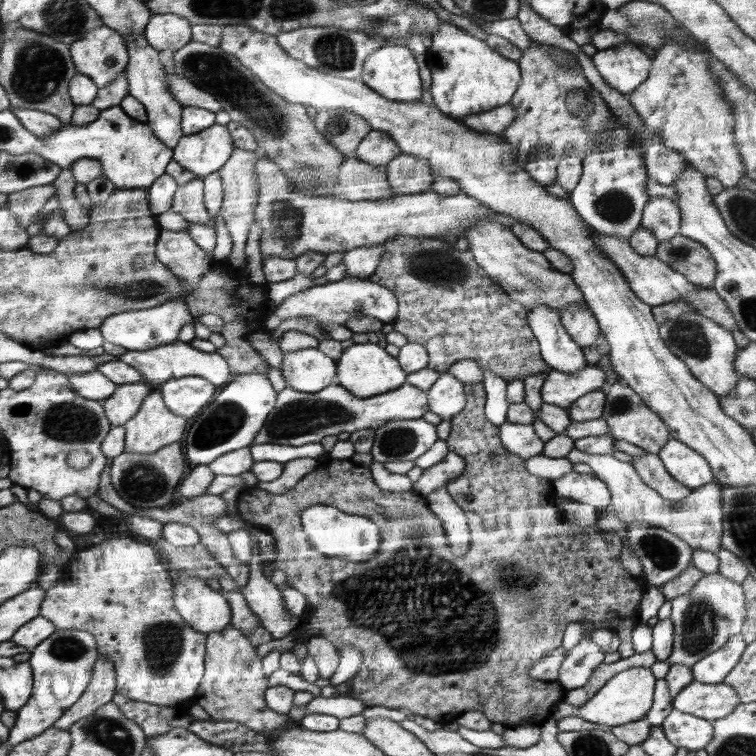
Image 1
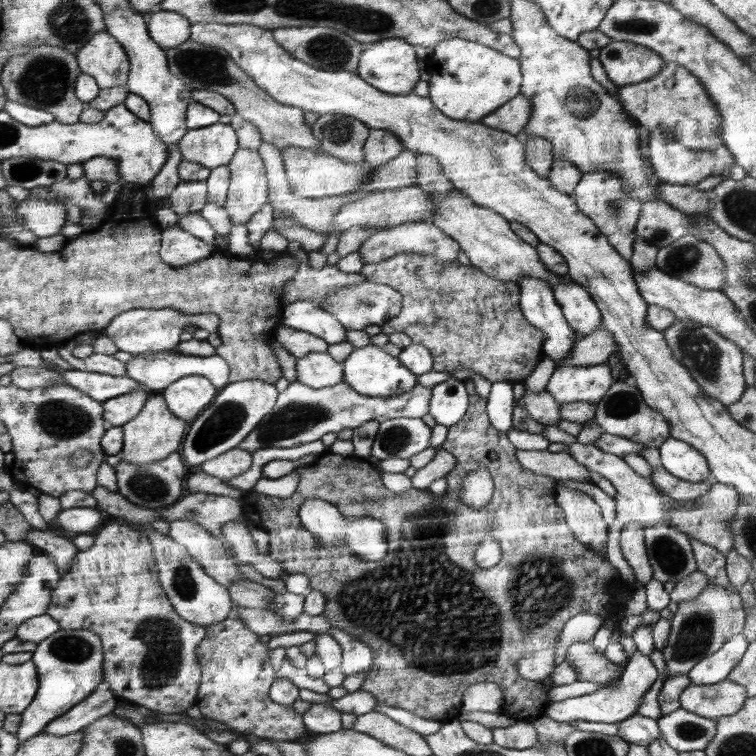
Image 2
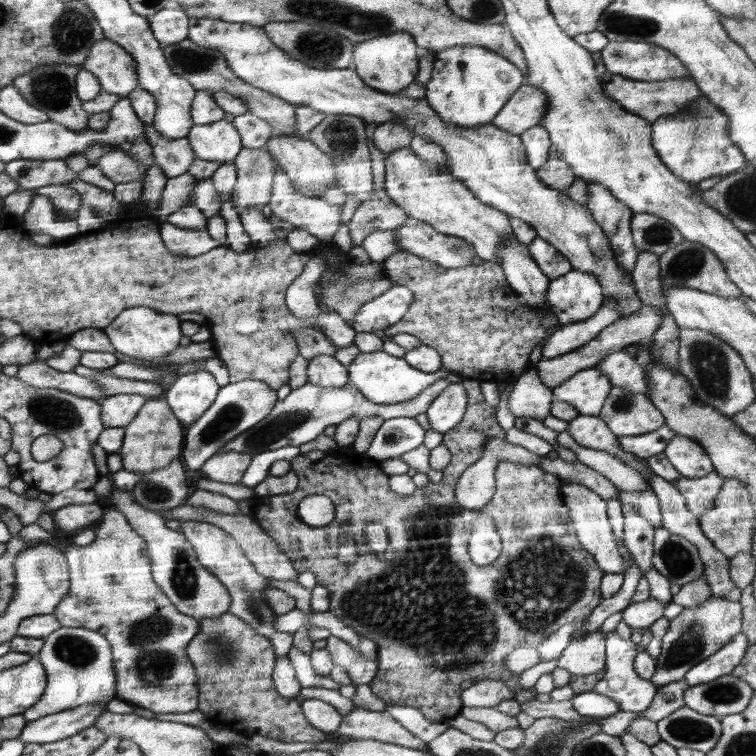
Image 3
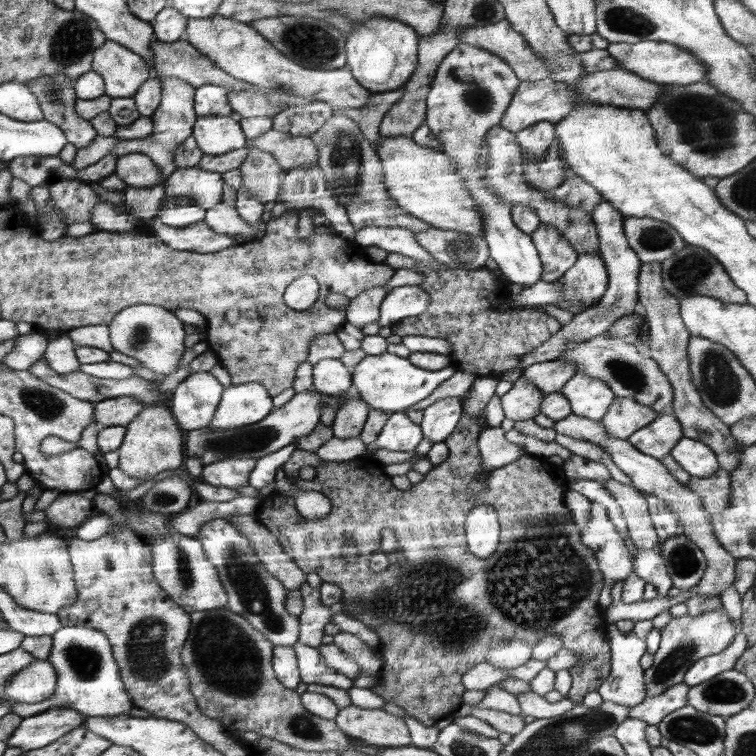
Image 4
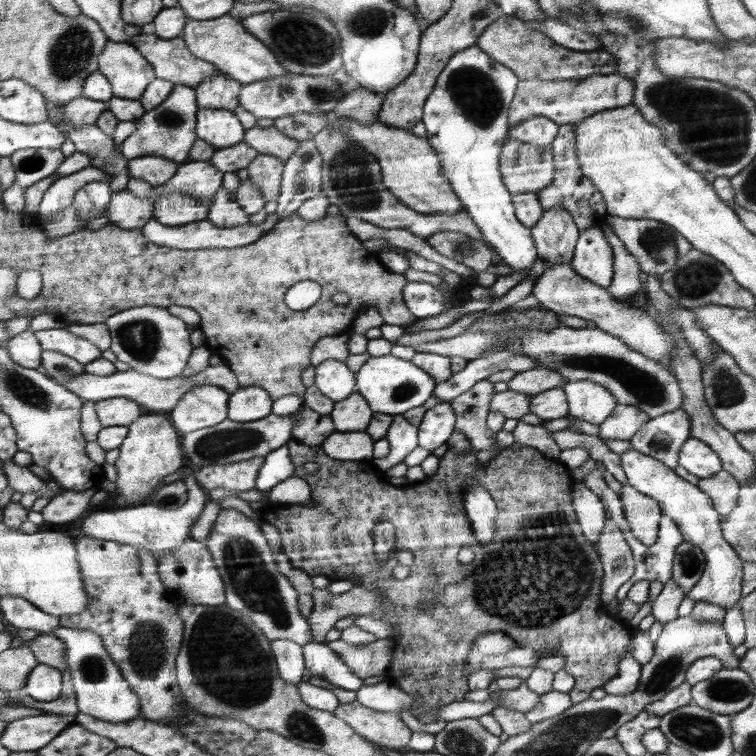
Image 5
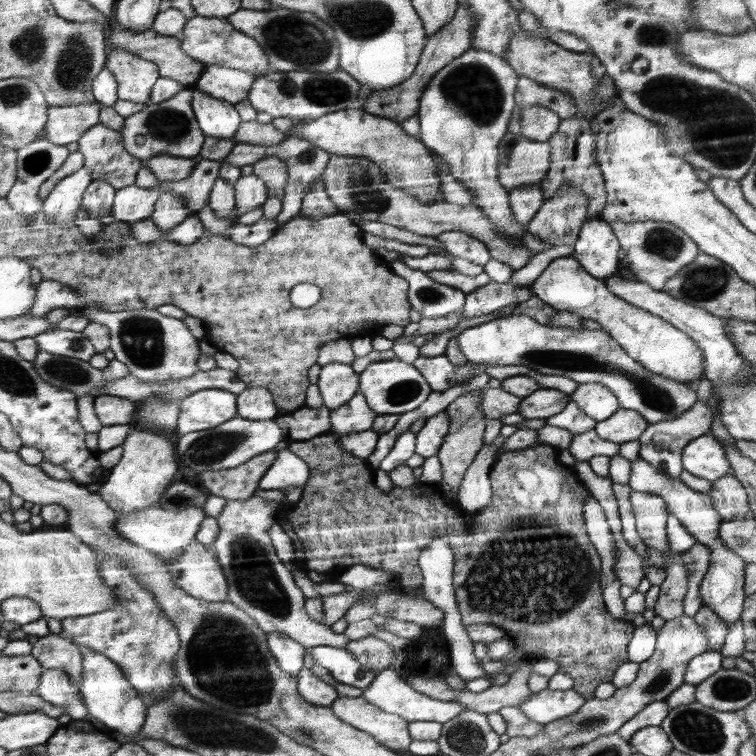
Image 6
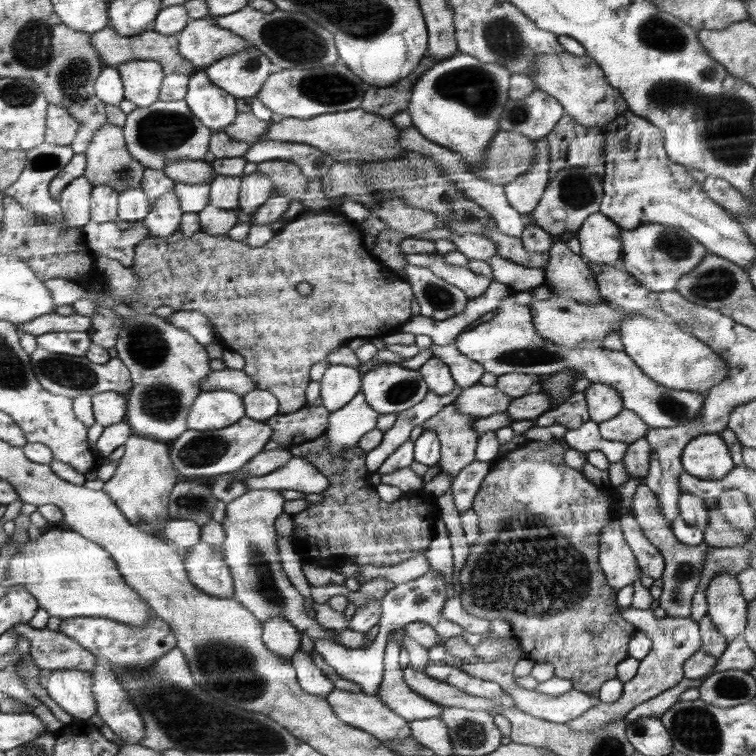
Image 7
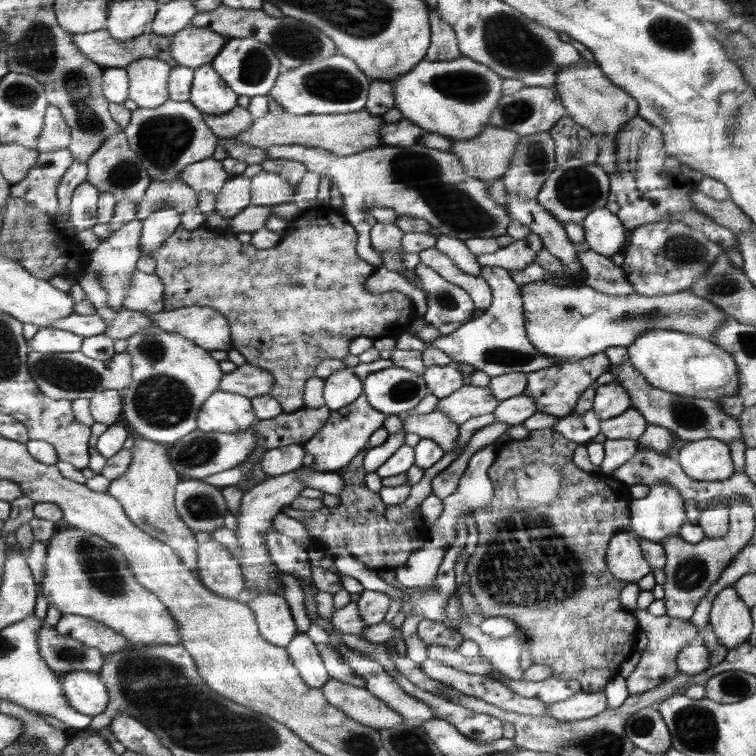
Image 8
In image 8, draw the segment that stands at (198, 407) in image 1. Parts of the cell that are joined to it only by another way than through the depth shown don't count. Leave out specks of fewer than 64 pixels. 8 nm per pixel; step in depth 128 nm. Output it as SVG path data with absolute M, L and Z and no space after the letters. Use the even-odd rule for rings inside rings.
M218 391L218 396L202 408L198 418L198 428L202 432L244 432L256 424L252 400L241 394Z

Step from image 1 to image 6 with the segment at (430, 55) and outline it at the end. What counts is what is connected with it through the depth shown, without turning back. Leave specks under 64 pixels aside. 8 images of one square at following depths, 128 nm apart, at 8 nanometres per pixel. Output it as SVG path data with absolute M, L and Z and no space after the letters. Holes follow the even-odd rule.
M470 48L464 55L458 56L430 79L429 86L422 93L421 106L416 115L419 119L418 138L428 148L444 158L450 168L450 174L462 182L475 195L473 205L484 209L494 229L502 235L516 237L522 243L522 235L526 227L514 218L512 206L509 204L509 191L498 182L497 155L501 139L508 132L512 122L513 109L516 107L517 73L505 58L496 54Z

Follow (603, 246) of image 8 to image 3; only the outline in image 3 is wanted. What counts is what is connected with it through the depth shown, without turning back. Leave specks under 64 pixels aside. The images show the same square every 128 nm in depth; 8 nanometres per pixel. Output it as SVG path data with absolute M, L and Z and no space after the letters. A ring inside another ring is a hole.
M572 270L549 282L544 293L544 302L558 317L559 326L562 326L595 315L604 306L604 294L598 276Z

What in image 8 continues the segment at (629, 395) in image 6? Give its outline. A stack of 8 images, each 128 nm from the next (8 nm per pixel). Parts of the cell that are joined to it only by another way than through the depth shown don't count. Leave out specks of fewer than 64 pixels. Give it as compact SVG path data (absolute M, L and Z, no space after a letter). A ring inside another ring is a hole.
M484 266L479 276L484 278L491 288L491 305L476 319L466 321L454 333L430 341L428 346L442 350L457 364L472 366L491 377L511 372L528 374L560 363L556 356L542 356L533 344L530 344L524 324L525 308L520 287L512 280L509 271L500 266ZM624 360L622 364L614 366L612 372L608 373L614 373L616 382L626 388L631 400L633 400L632 408L640 411L647 423L665 426L674 431L677 438L682 439L684 442L704 438L714 438L728 444L736 442L736 440L744 441L738 417L724 412L723 405L719 400L698 399L674 392L666 392L660 387L654 387L649 384L649 381L640 372L636 371L630 360Z

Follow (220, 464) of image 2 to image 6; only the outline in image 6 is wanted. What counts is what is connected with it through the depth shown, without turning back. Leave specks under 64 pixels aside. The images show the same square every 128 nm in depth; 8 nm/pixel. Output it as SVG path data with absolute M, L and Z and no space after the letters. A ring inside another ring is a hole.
M276 450L266 451L240 466L226 470L208 470L198 475L210 495L222 496L227 500L246 500L259 488L260 479L274 460Z

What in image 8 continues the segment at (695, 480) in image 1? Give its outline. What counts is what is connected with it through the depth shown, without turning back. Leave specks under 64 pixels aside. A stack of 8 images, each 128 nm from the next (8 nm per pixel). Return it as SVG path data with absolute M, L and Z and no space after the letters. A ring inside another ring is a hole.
M722 440L686 441L674 458L692 480L722 481L735 474L729 444Z

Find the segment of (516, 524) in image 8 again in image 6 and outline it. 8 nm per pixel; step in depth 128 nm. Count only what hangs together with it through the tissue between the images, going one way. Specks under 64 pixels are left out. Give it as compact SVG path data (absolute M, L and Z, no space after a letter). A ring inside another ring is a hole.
M334 432L318 435L310 440L290 441L288 442L287 448L290 449L292 453L296 454L296 456L302 458L306 465L310 467L310 476L308 476L306 486L302 489L302 498L291 506L281 509L276 520L276 522L282 527L282 530L284 530L288 537L290 537L290 542L292 542L292 546L294 546L294 560L296 560L296 566L298 568L305 571L316 570L327 575L333 575L335 578L335 576L340 576L341 573L349 569L351 566L362 563L368 567L382 568L392 571L392 573L394 573L393 587L395 588L406 586L418 587L418 585L422 586L423 584L423 576L418 566L419 554L430 543L432 543L432 541L434 541L434 537L436 537L436 535L446 537L448 545L450 545L450 547L452 547L452 551L454 551L455 560L453 583L455 598L465 630L468 626L473 626L474 624L498 626L500 629L505 631L506 635L515 646L515 649L519 648L524 651L524 654L526 654L528 659L554 660L558 664L558 672L568 674L568 676L573 679L574 691L586 700L594 698L594 690L596 690L596 687L602 683L611 682L617 673L617 669L622 667L622 664L625 664L628 661L626 648L629 648L628 642L630 642L630 638L632 638L632 632L634 632L635 627L632 626L631 623L620 622L620 619L616 620L616 617L609 613L605 598L602 598L602 588L600 588L600 578L602 578L602 560L600 553L593 544L593 541L589 538L589 533L586 532L584 512L586 500L591 496L590 491L584 486L584 484L582 484L582 482L580 482L580 480L576 482L576 476L570 472L570 468L566 468L566 466L564 466L564 480L566 480L566 482L562 482L562 484L560 484L560 496L568 496L568 500L558 498L558 500L556 500L558 504L554 504L554 506L546 506L546 508L554 508L554 510L550 510L550 514L552 514L550 518L546 516L546 512L544 512L544 514L542 514L542 512L540 512L540 514L536 512L536 516L530 516L528 508L516 506L516 502L510 498L510 478L512 478L512 474L514 474L514 468L530 468L534 462L544 462L546 466L550 466L550 468L554 468L554 470L558 470L558 468L562 466L562 464L560 464L560 460L558 460L558 454L556 454L558 450L556 450L555 446L546 443L536 443L531 447L522 450L510 450L510 452L504 452L504 454L497 456L496 464L491 467L489 474L491 489L493 492L492 501L490 501L490 505L488 505L485 510L476 514L470 514L468 515L468 518L462 518L462 516L460 516L460 512L456 512L456 504L454 504L454 502L452 502L452 504L446 504L446 500L444 500L444 490L432 490L432 486L426 486L426 488L424 488L424 490L420 490L418 494L414 492L412 496L410 496L410 488L400 488L396 486L394 486L390 492L381 492L381 489L377 487L377 484L374 484L374 478L372 478L372 474L368 472L366 464L352 464L352 466L348 466L348 456L354 456L354 453L346 452L341 448L341 444L338 443L338 435ZM526 518L528 518L528 520L526 520ZM514 520L516 520L516 524L518 524L520 520L524 520L524 522L520 524L520 528L514 528L514 526L512 526L512 524L514 524ZM482 558L484 558L484 560L482 560ZM518 576L524 576L524 580L516 580ZM548 610L556 610L556 618L554 618L554 616L550 616L550 612L548 612Z

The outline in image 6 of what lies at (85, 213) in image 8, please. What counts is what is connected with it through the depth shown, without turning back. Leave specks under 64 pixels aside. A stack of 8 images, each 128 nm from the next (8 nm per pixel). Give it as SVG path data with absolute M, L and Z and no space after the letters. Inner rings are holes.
M84 168L62 180L52 195L45 200L42 211L46 213L48 220L54 223L74 224L78 212L84 210L88 188L95 181L93 177L94 174L88 168Z

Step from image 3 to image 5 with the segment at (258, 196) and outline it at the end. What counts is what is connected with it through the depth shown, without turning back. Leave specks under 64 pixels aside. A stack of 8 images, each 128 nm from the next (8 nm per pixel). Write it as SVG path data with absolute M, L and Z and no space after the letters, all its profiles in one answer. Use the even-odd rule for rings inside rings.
M260 153L257 159L246 168L249 180L260 188L265 203L272 200L278 201L284 166L280 158Z

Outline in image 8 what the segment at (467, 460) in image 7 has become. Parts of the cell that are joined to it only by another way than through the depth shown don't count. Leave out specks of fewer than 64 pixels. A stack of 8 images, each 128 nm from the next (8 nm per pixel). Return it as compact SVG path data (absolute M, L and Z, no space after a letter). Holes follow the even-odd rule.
M432 411L426 414L416 413L415 415L403 415L403 428L406 433L419 434L421 438L428 438L437 441L445 453L456 451L462 454L464 448L456 448L458 439L458 424L452 422L448 414L440 411Z

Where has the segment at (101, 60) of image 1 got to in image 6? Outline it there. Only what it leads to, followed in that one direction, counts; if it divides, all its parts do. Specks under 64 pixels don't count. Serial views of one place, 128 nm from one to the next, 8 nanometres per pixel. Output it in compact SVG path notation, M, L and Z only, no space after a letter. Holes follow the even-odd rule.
M110 48L107 66L118 77L122 100L149 104L161 79L161 68L154 61L132 54L124 48Z

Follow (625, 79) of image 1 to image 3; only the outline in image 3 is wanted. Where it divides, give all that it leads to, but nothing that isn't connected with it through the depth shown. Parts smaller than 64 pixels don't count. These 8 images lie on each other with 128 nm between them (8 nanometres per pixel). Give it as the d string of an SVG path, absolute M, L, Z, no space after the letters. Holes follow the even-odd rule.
M608 41L607 45L601 50L601 55L606 70L634 81L650 82L690 76L688 67L686 67L686 64L682 64L678 56L668 51L668 49L662 48L662 45L646 41Z

